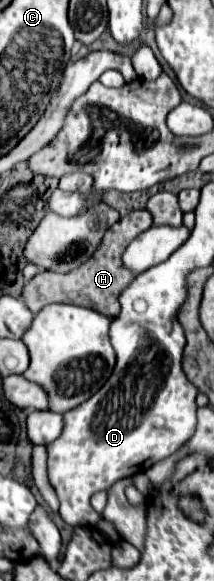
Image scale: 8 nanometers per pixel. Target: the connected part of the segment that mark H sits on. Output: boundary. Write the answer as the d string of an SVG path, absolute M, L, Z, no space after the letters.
M128 213L122 217L114 227L110 227L102 239L102 247L90 263L82 263L82 267L76 267L70 273L56 273L56 271L42 271L34 279L30 279L24 287L24 301L30 307L32 313L38 313L44 305L48 303L72 303L72 305L82 305L90 307L102 315L116 317L120 313L120 293L130 285L134 279L134 273L124 267L122 263L122 253L126 247L140 235L142 231L152 227L152 215L150 213Z

